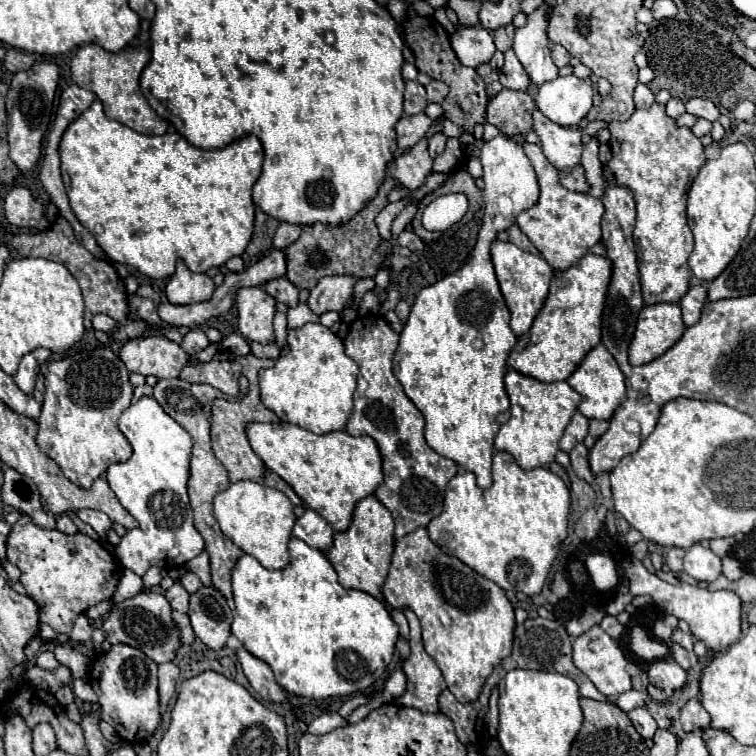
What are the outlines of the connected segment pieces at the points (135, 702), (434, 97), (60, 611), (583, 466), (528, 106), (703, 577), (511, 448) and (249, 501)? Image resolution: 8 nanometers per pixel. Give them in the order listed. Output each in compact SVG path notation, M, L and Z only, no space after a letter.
M115 644L109 652L95 658L91 666L91 688L101 706L101 718L115 728L127 742L149 740L161 724L159 694L157 694L157 664L141 650L127 644Z
M431 80L429 82L429 86L425 87L427 93L427 100L429 102L437 102L437 104L441 104L443 102L443 98L447 96L447 92L449 92L449 86L447 84L443 84L443 82L437 82L437 80Z
M21 516L7 540L7 560L21 570L21 584L35 600L41 612L41 622L49 624L55 632L69 634L73 622L93 604L107 600L115 594L123 564L103 544L87 534L63 534L59 530L45 530Z
M577 444L577 446L569 452L569 458L571 458L571 466L573 466L575 474L591 484L591 482L593 482L593 474L591 474L589 462L587 462L587 454L589 454L589 450L585 448L585 444Z
M503 88L487 104L487 122L507 136L527 134L531 130L533 108L535 102L527 92Z
M693 544L685 554L683 570L699 582L713 582L721 574L721 558L715 556L709 548Z
M509 370L505 374L505 390L511 402L509 408L511 418L499 430L495 438L495 450L509 452L523 470L547 466L549 462L553 462L559 450L559 440L563 436L563 430L569 424L573 412L577 410L581 396L567 382L545 384L535 378L523 376L515 370Z
M241 480L215 496L213 512L221 526L221 532L245 554L255 556L265 568L281 570L289 564L287 542L295 524L295 512L291 500L281 490L259 482Z

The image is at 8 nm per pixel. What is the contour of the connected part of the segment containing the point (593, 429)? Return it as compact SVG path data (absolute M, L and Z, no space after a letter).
M591 420L589 422L589 438L597 440L607 428L609 428L609 422L607 420Z

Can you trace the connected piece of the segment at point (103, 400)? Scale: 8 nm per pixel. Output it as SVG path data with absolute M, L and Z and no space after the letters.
M97 346L89 352L77 352L49 362L45 400L37 420L37 444L41 452L55 460L71 482L89 488L95 478L105 474L109 464L127 462L131 458L131 444L117 428L117 420L131 404L131 396L129 370L111 348Z

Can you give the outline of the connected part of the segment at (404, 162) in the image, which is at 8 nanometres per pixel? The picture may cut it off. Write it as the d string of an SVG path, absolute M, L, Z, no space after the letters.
M435 122L427 136L417 142L411 152L407 154L401 154L397 160L395 160L395 170L393 170L393 178L399 182L397 186L399 188L405 188L407 190L407 196L411 196L417 188L421 188L425 184L425 178L429 176L431 172L431 164L433 164L433 158L427 154L427 140L433 132L439 132L439 124Z

